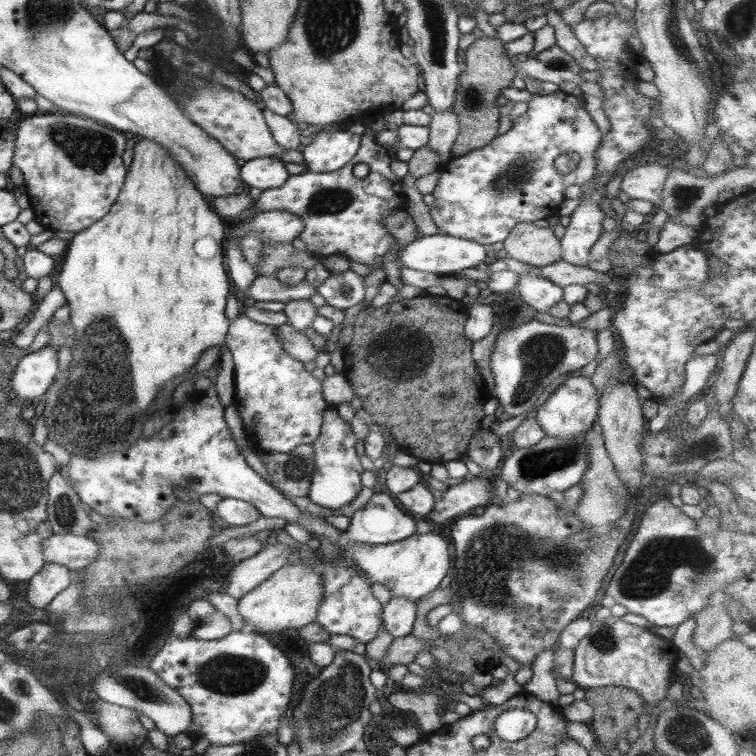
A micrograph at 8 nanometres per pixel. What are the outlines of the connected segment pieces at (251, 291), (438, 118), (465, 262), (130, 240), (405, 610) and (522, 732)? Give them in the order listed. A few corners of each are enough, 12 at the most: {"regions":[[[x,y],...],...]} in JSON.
{"regions":[[[256,275],[241,290],[241,302],[308,300],[315,286],[305,279],[285,286],[271,275]],[[431,113],[426,147],[439,154],[442,165],[451,160],[459,132],[457,116]],[[443,232],[409,242],[403,268],[459,273],[487,261],[473,240]],[[135,141],[53,279],[76,340],[47,439],[136,444],[223,346],[225,226]],[[403,596],[382,606],[384,628],[394,638],[412,630],[416,606]],[[513,708],[493,719],[493,732],[507,742],[524,739],[536,716]]]}

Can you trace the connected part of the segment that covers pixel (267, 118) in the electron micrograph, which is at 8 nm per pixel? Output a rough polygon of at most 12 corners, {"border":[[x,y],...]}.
{"border":[[267,109],[263,121],[283,150],[301,147],[302,126]]}

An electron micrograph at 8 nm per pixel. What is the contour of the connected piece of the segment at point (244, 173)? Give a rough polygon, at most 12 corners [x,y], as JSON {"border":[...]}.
{"border":[[275,157],[240,166],[249,188],[279,188],[290,174]]}

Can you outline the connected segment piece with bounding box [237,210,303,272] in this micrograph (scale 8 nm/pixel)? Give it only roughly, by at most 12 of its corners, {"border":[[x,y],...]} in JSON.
{"border":[[283,210],[240,224],[239,250],[253,272],[263,242],[291,242],[301,218]]}

